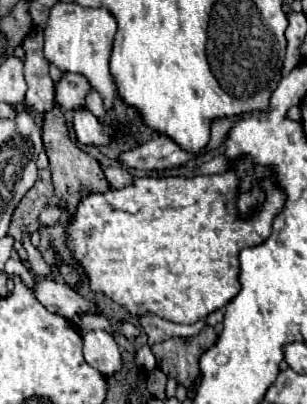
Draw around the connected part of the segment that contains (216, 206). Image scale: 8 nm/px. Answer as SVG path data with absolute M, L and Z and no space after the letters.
M257 169L263 175L263 185L267 189L265 205L249 221L237 219L235 211L235 187L237 177L233 171L221 175L199 175L199 177L179 177L179 179L135 179L123 189L109 189L105 193L91 193L79 201L69 225L65 227L67 249L73 259L83 267L89 279L89 287L95 293L103 293L121 305L133 317L143 317L153 313L161 319L173 323L195 323L205 319L215 309L221 309L237 295L237 255L243 247L253 247L263 243L271 235L271 221L277 211L281 211L285 197L281 191L271 189L271 173L267 169Z

